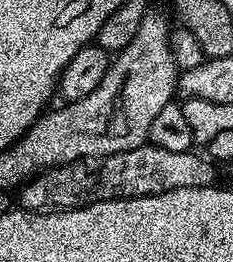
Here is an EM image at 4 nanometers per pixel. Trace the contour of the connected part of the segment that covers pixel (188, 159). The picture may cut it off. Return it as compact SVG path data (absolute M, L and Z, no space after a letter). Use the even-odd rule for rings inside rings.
M153 144L142 145L117 155L109 155L92 164L84 159L68 165L55 165L32 177L17 193L17 201L26 212L50 213L60 209L80 209L98 201L122 197L148 197L175 191L181 187L205 187L216 184L216 166L195 151L165 151ZM91 165L95 165L91 169ZM20 201L20 202L19 202Z

